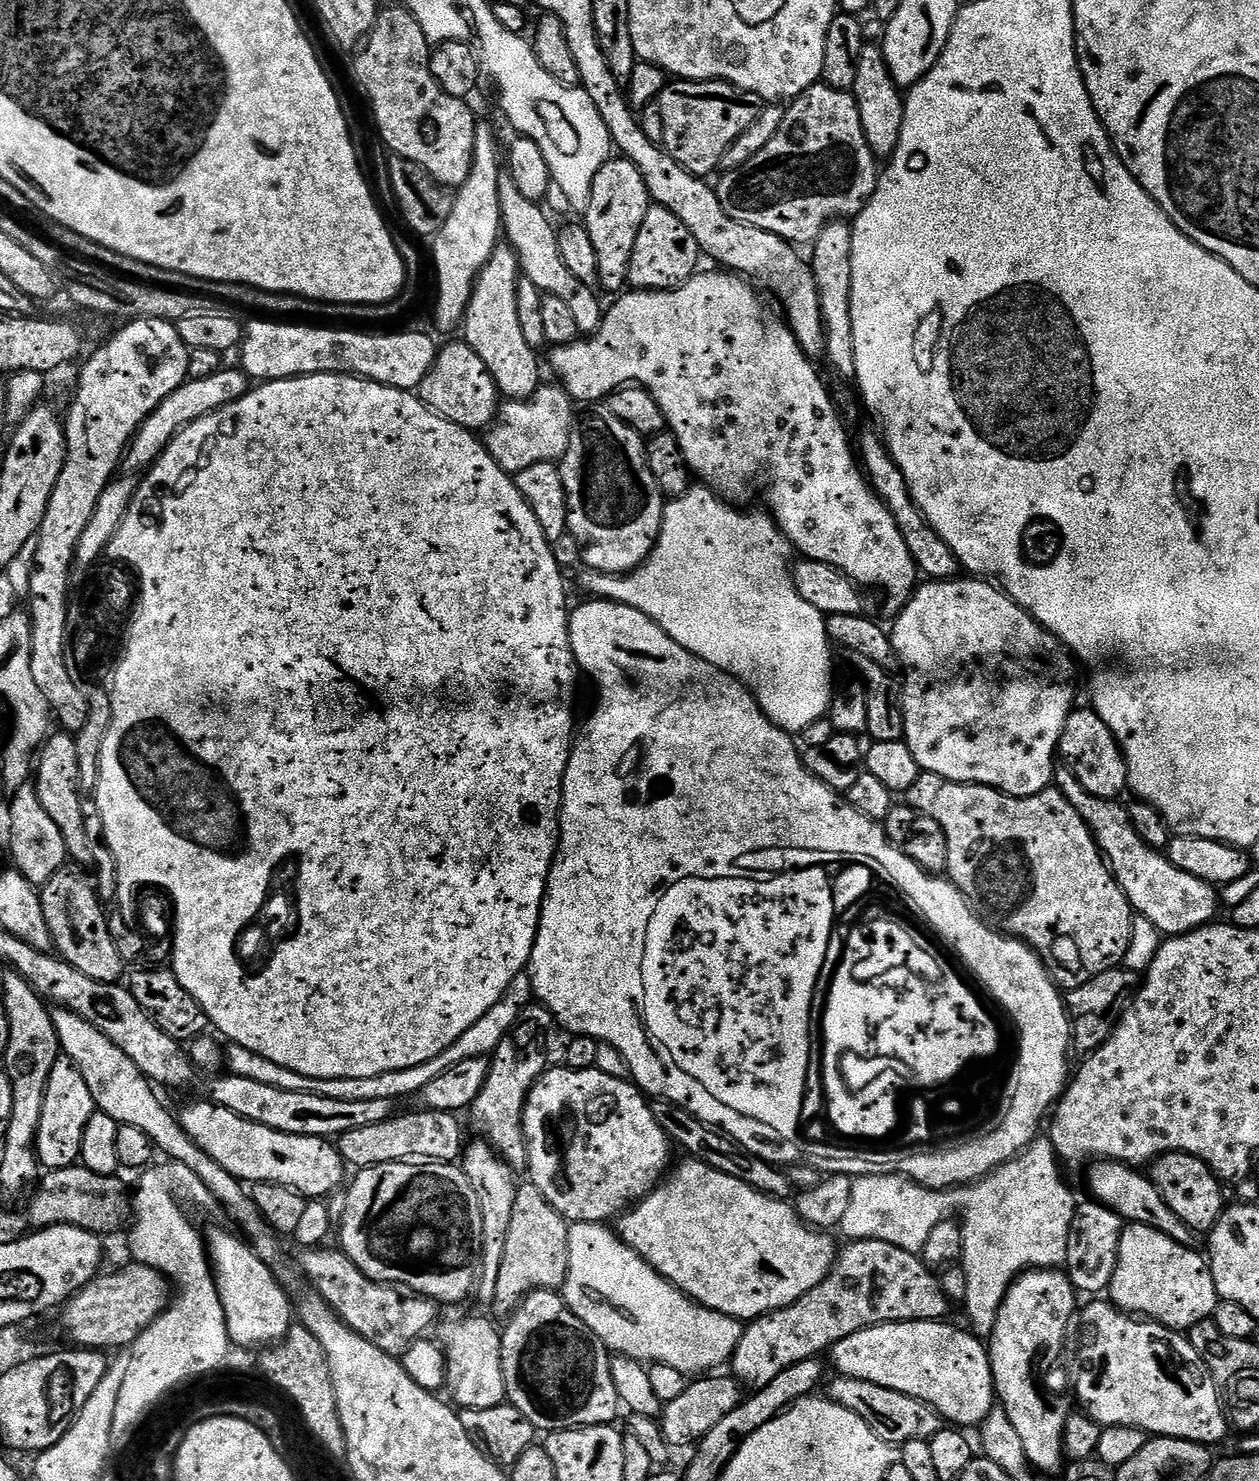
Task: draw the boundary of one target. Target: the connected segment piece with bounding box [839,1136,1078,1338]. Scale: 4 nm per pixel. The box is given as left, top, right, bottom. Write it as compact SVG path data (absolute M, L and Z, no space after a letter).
M1039 1136L1033 1140L1028 1149L1024 1149L1010 1162L998 1167L995 1171L983 1178L982 1180L973 1183L971 1186L961 1186L955 1190L945 1190L942 1192L933 1192L930 1188L923 1188L921 1184L915 1184L912 1180L907 1180L905 1176L857 1176L852 1182L852 1193L850 1194L850 1206L846 1209L846 1218L842 1218L839 1226L841 1233L845 1232L848 1235L849 1241L853 1240L881 1240L882 1242L890 1242L894 1246L898 1246L907 1252L919 1253L924 1247L926 1238L930 1238L930 1230L934 1230L934 1226L938 1226L938 1222L942 1222L949 1215L948 1212L955 1206L959 1200L964 1200L964 1212L961 1218L961 1228L963 1230L963 1255L961 1256L961 1263L967 1278L967 1298L964 1303L964 1310L968 1312L968 1318L972 1325L971 1331L980 1338L991 1337L994 1328L994 1322L997 1321L997 1312L1001 1308L1001 1303L1004 1301L1005 1294L1008 1292L1009 1286L1013 1283L1018 1275L1023 1271L1035 1270L1038 1268L1057 1269L1063 1267L1067 1243L1069 1242L1069 1228L1073 1222L1073 1216L1076 1213L1076 1206L1078 1203L1077 1197L1074 1198L1073 1194L1068 1190L1067 1186L1062 1182L1060 1174L1060 1160L1053 1149L1052 1140L1047 1136Z

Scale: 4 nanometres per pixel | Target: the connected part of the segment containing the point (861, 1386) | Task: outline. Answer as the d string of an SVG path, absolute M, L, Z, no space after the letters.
M839 1374L833 1375L827 1381L827 1399L833 1400L842 1410L850 1410L850 1414L858 1414L882 1442L893 1446L903 1446L906 1442L915 1440L931 1440L942 1427L942 1417L926 1402L913 1396L902 1394L898 1390L890 1390L886 1386L878 1386L878 1382L870 1382L862 1378L850 1378Z

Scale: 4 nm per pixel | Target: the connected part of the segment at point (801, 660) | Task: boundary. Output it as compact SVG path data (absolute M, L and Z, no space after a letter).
M693 486L684 496L677 496L665 507L664 521L660 527L660 536L656 539L656 546L648 555L640 567L622 576L607 576L604 572L585 571L580 584L588 591L589 597L598 600L613 600L615 604L625 604L636 608L642 614L649 616L653 622L659 624L661 630L670 634L674 642L681 644L686 650L690 650L698 658L710 662L715 668L728 672L734 679L739 680L749 692L756 698L760 709L767 714L769 720L778 727L783 728L789 734L799 734L810 726L810 722L818 722L828 715L828 706L832 703L834 687L832 688L832 651L833 645L828 638L828 622L824 613L814 610L792 581L792 569L794 564L794 549L788 543L776 521L767 511L761 512L735 512L735 507L729 506L721 497L717 496L707 486Z

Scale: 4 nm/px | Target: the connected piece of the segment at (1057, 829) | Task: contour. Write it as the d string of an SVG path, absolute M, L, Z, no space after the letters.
M921 771L920 776L914 782L914 786L910 786L906 800L922 814L934 818L934 822L938 822L938 826L942 826L942 830L946 834L946 846L950 850L947 879L951 880L952 885L964 895L965 900L971 904L972 911L989 928L994 928L997 932L1004 933L1005 936L1024 941L1039 956L1040 961L1047 968L1049 976L1056 981L1061 989L1077 988L1094 978L1098 978L1098 974L1123 965L1124 955L1130 946L1130 938L1134 934L1134 928L1132 928L1133 906L1126 898L1124 891L1118 886L1118 882L1113 878L1111 867L1106 863L1100 847L1096 845L1092 831L1088 829L1086 822L1082 822L1078 810L1074 810L1074 806L1070 806L1070 802L1060 793L1059 788L1049 786L1033 796L1008 796L996 788L988 788L985 784L959 784L953 780L942 778L933 772Z

